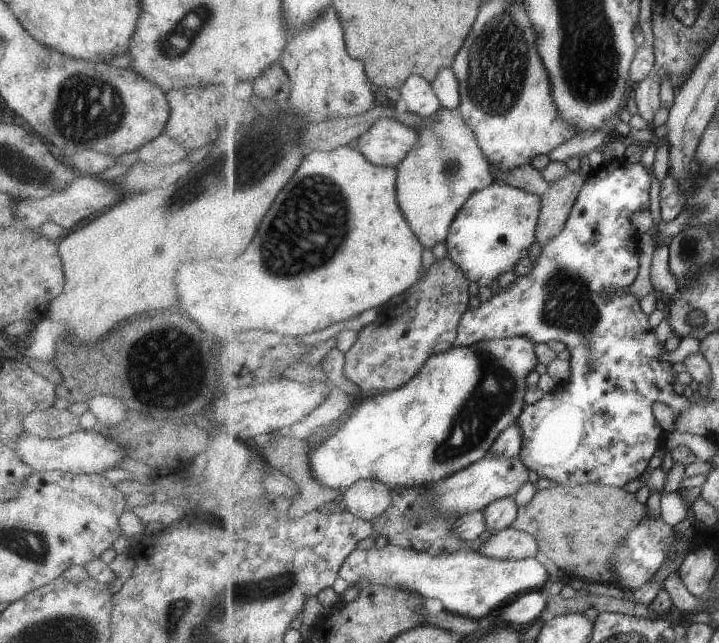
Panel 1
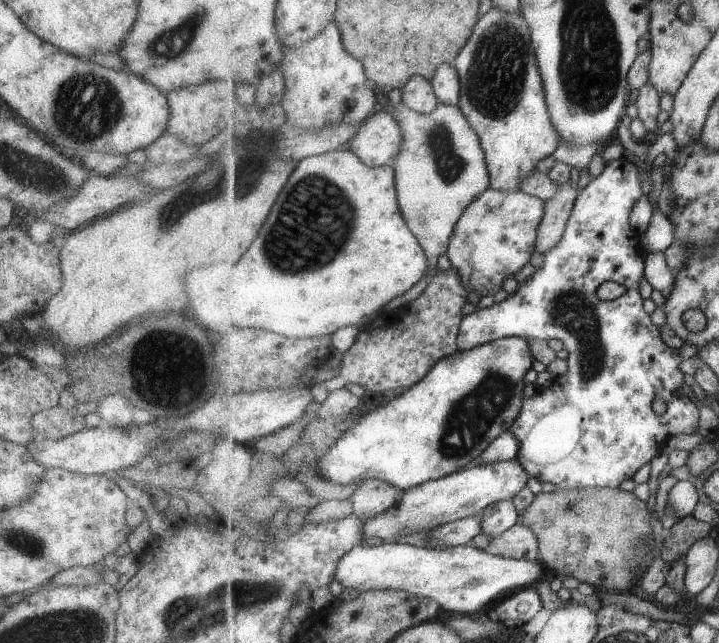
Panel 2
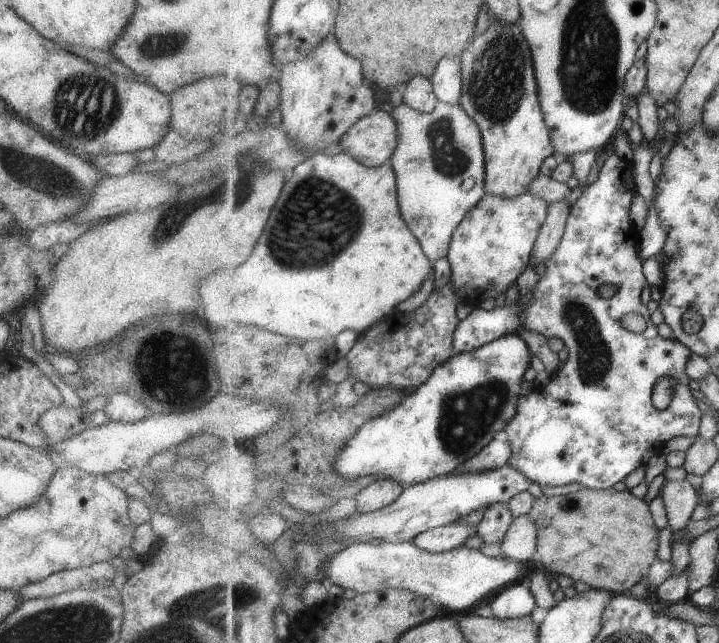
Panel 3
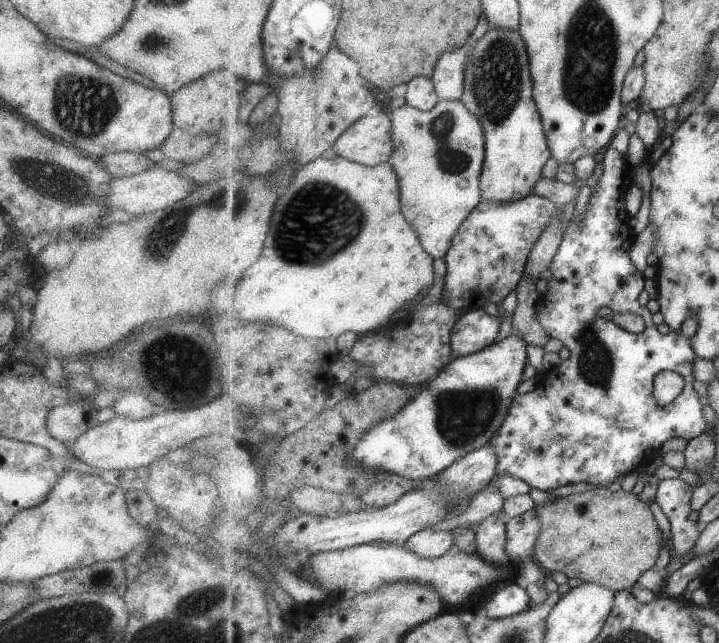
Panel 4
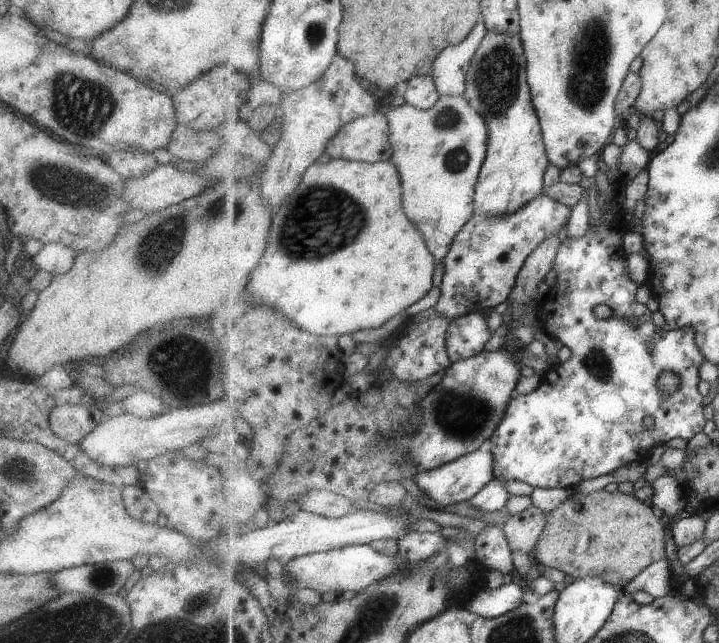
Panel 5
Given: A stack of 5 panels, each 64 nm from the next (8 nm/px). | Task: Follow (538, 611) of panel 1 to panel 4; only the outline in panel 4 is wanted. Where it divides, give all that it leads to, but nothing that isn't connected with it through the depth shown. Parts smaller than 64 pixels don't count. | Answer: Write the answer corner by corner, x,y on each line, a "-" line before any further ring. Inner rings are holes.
519,582
504,583
482,598
485,600
479,600
478,606
473,609
484,610
486,616
492,619
525,612
533,605
529,592

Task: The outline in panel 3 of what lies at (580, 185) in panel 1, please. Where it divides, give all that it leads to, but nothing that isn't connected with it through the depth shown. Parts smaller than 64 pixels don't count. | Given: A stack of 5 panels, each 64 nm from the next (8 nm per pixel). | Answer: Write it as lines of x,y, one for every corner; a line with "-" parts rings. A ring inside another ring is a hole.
567,198
550,203
547,220
541,227
531,256
531,268
546,263
555,254
563,240
571,212
572,207

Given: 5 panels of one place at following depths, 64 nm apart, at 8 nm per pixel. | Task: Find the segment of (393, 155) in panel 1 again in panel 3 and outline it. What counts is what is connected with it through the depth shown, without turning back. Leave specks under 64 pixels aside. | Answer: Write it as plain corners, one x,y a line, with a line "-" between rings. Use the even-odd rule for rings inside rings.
376,111
362,118
340,138
339,144
343,152
365,166
389,163
399,144
392,113

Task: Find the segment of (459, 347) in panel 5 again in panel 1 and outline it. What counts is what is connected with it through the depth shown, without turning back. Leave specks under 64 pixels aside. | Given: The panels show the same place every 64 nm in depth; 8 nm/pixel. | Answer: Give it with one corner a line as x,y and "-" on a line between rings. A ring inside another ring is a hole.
625,157
606,162
601,168
592,171
575,201
575,206
573,206
570,212
569,218
565,223
565,228
551,242
547,242
547,246
541,246
540,255
532,262
528,273
517,277
517,280
511,286
500,288
499,292
495,294
495,298
491,298
485,304
481,303
480,307
474,310
469,309
465,316
461,318
457,335
457,346
475,346
477,342
483,342
483,340
524,336
534,341
535,344
546,343
549,340
558,340
571,350
571,357
569,359
572,366
571,378
567,382
556,385
554,389
549,390
539,401
533,404
526,404
524,406
524,413
517,420
519,428
523,430
523,448
519,455
525,466
528,466
530,471
537,472
540,478
547,478
552,483
562,484
567,486
567,488
581,486
581,484
600,484
621,488
627,482
631,482
635,478
639,479
641,474
649,468
649,462
651,462
653,454
657,452
657,449
659,450
659,448
665,445
668,434
659,426
659,422
655,418
654,404
661,402
673,408
675,422
683,414
683,410
693,406
691,404
692,401
688,400
687,394
675,394
673,384
677,383
679,372
673,370
675,368
674,364
663,362
659,359
659,356
666,351
663,344
657,342
657,336
655,336
654,328
651,326
650,316
645,314
643,308
641,308
641,302
639,302
641,298
637,298
632,292
628,294
619,294
617,292
621,288
630,287
637,280
640,270
645,267
645,260
641,255
638,243
639,232
635,228
635,224
631,222
631,216
638,210
643,212
643,210
651,208
651,194
649,194
651,192
651,184
653,184
653,171
651,172
649,168
645,168
645,164
633,163

